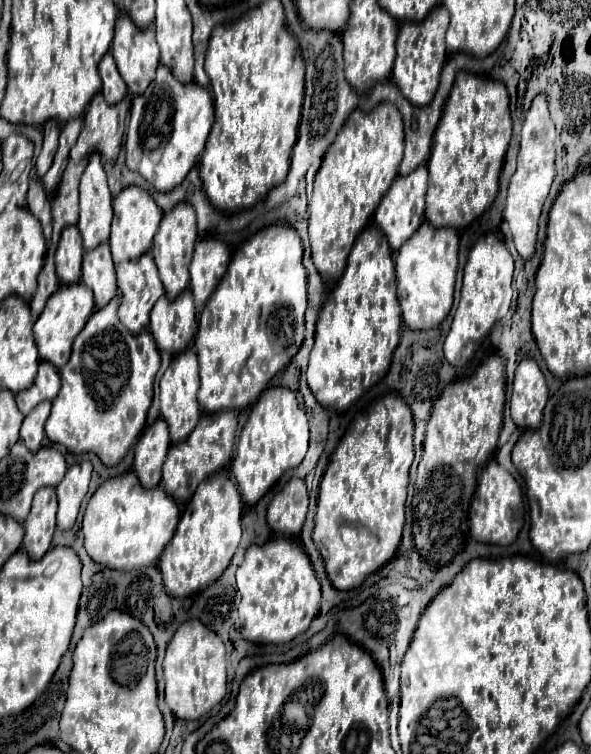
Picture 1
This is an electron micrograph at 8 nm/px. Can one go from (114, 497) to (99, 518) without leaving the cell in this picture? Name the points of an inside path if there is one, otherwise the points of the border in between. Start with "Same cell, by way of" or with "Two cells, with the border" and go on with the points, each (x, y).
Same cell, by way of (106, 506)

